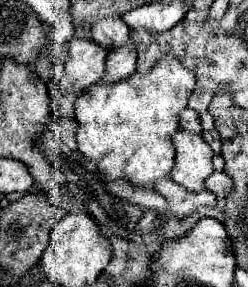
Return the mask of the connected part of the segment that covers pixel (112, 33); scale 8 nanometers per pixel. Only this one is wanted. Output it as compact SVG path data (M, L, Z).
M119 16L97 20L91 28L91 34L93 34L93 40L105 50L115 50L129 40L129 28L127 24L123 24Z

